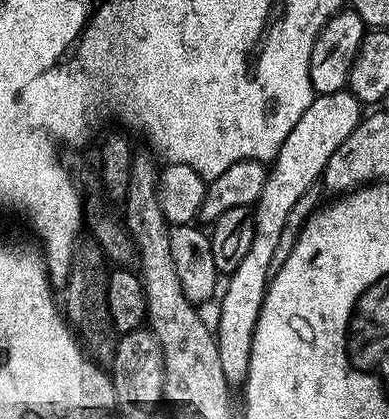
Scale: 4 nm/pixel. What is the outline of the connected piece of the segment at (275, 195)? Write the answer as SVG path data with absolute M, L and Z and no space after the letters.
M350 90L324 96L316 95L312 99L309 110L305 110L305 114L297 118L297 126L289 130L289 138L281 142L281 150L270 165L265 190L261 190L261 196L253 206L255 214L253 242L245 258L241 258L241 266L237 266L237 270L233 270L226 277L227 285L225 280L221 295L218 297L219 321L213 324L213 331L217 342L217 354L221 354L221 370L231 386L242 385L246 381L249 358L253 350L253 334L263 309L267 285L271 283L273 269L280 255L279 243L282 242L283 231L291 220L291 211L298 206L299 199L314 184L320 183L329 158L333 158L333 150L337 150L337 146L341 146L341 142L345 142L345 138L353 134L360 119L359 99Z

